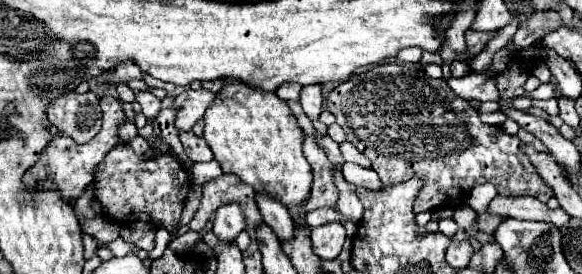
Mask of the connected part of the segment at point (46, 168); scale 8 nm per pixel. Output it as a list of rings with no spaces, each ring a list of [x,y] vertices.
[[[105,95],[105,97],[101,99],[101,113],[103,113],[103,127],[101,127],[101,131],[99,131],[89,143],[79,145],[79,143],[75,143],[69,135],[63,135],[63,133],[55,135],[55,137],[49,141],[47,149],[43,151],[39,163],[35,163],[35,165],[23,175],[21,193],[37,193],[39,187],[49,181],[49,183],[55,185],[55,191],[61,195],[63,201],[71,203],[71,199],[77,199],[77,197],[91,185],[97,163],[103,161],[103,157],[105,157],[107,151],[111,151],[115,145],[121,143],[121,139],[119,139],[119,135],[117,135],[117,129],[119,129],[119,125],[125,121],[125,113],[123,113],[123,109],[119,107],[119,101],[117,101],[115,97],[111,97],[111,95]]]

